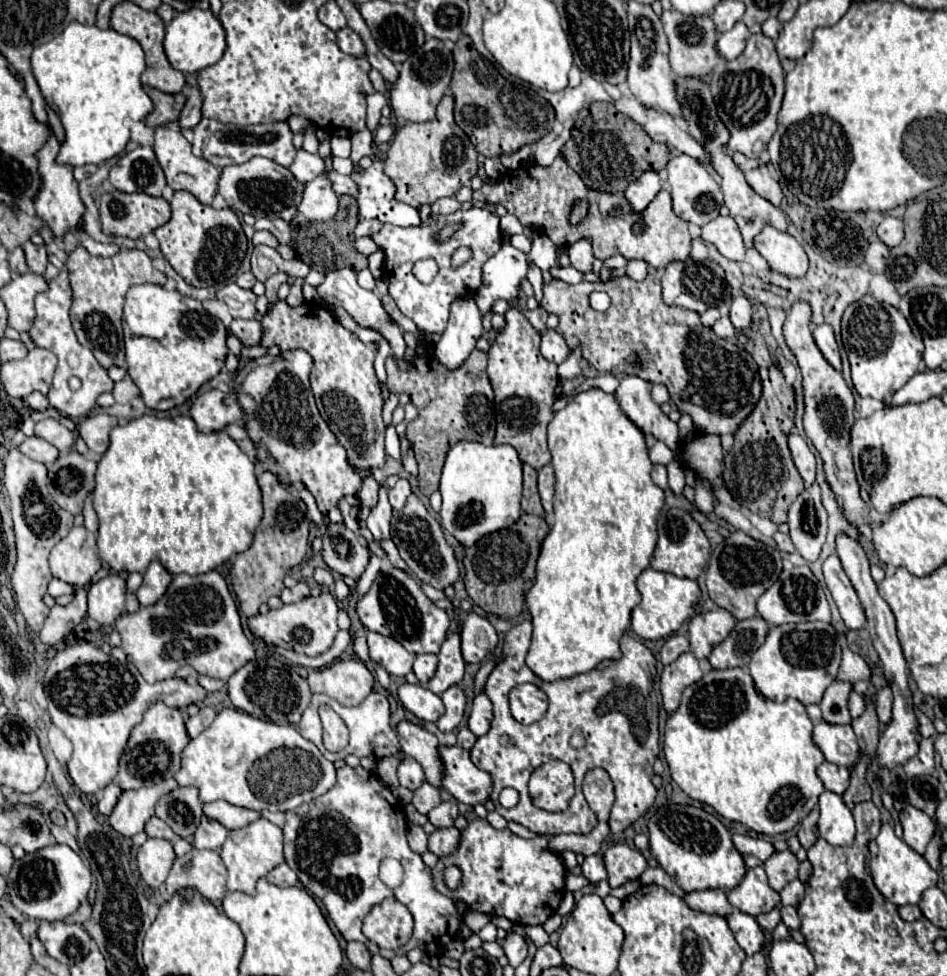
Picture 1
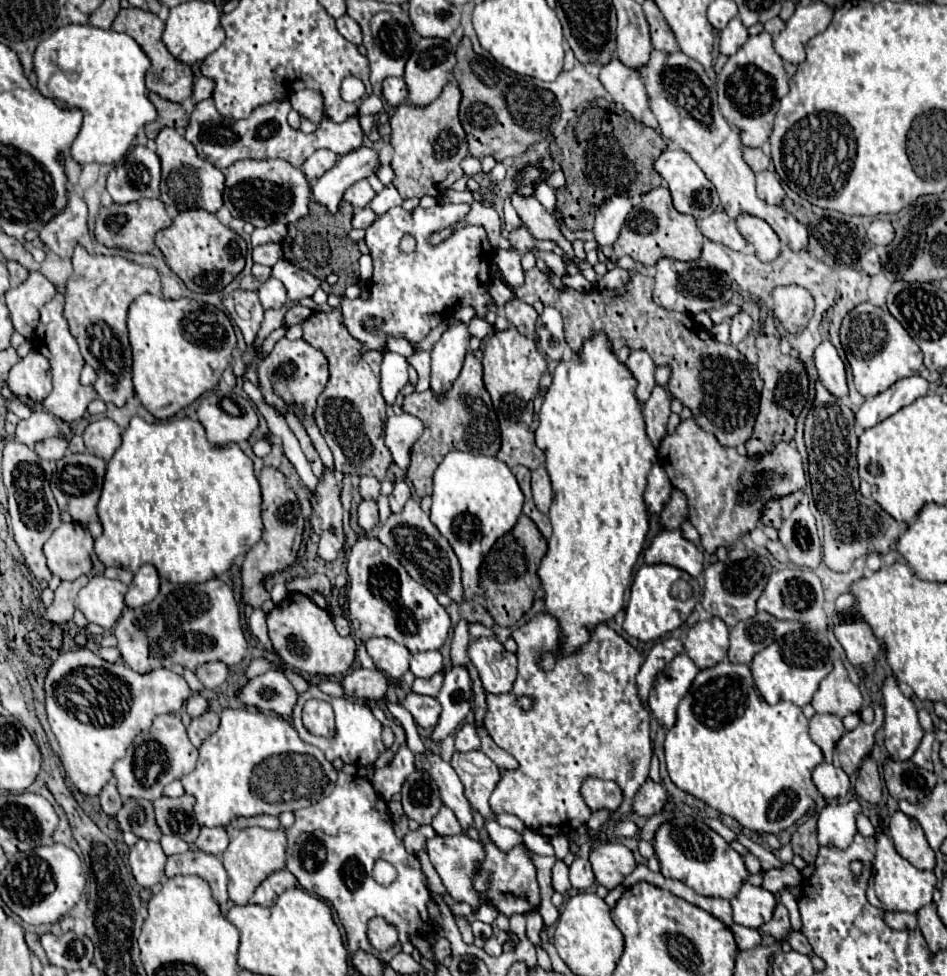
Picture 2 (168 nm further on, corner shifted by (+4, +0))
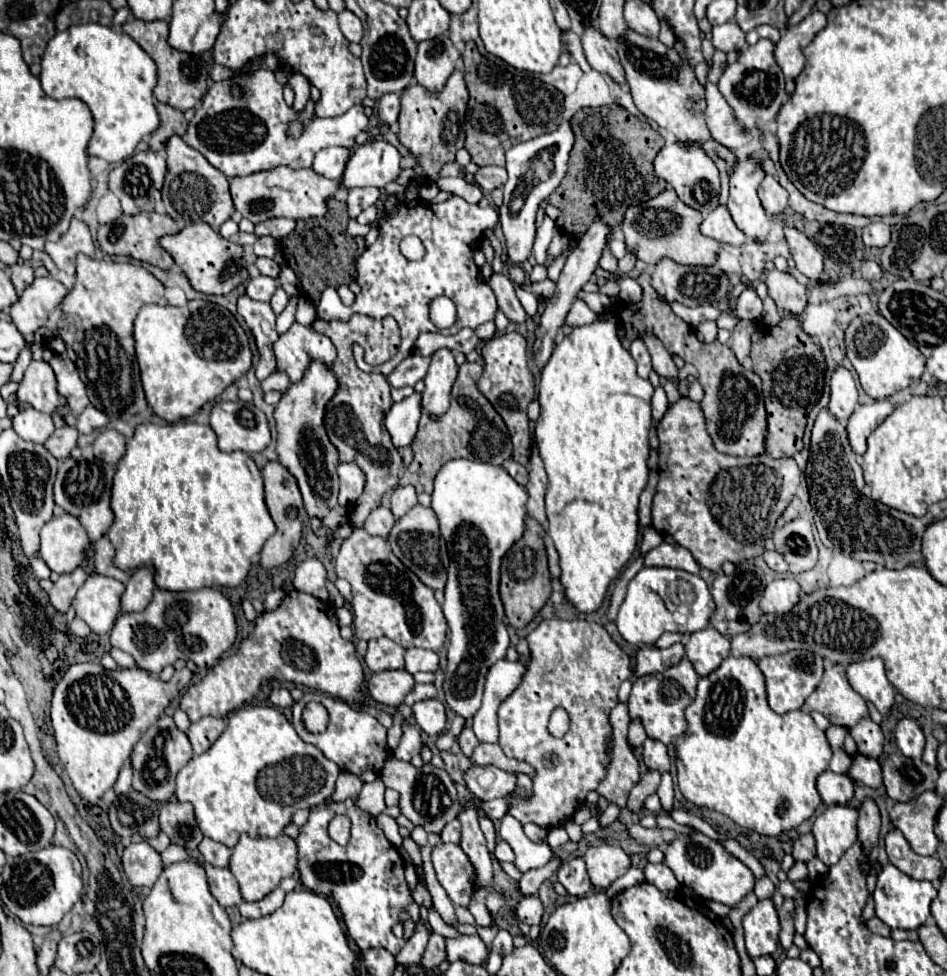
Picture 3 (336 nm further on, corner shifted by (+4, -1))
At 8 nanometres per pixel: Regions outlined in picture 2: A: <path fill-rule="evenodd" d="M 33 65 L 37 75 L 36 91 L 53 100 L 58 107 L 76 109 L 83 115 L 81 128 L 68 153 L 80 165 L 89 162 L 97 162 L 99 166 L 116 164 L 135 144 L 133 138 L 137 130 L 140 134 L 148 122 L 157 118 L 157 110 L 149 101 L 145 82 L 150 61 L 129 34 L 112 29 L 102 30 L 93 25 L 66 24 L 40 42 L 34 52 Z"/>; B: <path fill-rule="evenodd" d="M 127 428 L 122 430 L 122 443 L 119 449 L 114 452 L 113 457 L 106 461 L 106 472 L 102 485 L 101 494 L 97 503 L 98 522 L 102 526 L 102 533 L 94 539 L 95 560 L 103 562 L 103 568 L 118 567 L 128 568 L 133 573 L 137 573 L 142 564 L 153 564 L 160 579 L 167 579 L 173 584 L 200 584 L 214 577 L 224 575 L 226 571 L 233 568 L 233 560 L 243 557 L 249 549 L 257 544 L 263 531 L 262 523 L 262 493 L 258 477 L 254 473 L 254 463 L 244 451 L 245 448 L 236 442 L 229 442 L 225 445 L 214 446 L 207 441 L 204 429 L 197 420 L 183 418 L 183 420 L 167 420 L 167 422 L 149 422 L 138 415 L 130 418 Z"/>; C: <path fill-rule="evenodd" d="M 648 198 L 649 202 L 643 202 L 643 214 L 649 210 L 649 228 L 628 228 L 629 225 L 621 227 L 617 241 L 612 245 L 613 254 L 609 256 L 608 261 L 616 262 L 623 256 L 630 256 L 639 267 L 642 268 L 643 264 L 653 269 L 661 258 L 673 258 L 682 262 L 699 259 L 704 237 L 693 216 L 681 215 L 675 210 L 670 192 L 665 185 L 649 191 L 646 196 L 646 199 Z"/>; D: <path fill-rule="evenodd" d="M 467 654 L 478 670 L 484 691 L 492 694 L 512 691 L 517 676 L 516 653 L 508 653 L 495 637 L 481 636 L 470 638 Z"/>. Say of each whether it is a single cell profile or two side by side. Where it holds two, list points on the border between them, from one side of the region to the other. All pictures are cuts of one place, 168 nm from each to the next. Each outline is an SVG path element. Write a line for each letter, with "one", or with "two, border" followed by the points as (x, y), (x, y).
A: one
B: one
C: one
D: one

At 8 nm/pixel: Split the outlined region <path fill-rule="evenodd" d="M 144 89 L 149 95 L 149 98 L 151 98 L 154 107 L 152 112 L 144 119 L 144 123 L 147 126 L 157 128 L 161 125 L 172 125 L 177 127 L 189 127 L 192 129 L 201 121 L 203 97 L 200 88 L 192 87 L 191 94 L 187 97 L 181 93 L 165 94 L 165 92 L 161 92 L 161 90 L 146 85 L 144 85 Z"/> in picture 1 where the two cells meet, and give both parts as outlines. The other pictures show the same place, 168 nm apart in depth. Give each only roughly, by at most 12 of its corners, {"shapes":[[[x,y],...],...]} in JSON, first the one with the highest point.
{"shapes":[[[144,85],[153,110],[144,123],[176,126],[186,103],[183,94],[165,94]],[[192,87],[177,127],[195,128],[201,121],[201,89]]]}

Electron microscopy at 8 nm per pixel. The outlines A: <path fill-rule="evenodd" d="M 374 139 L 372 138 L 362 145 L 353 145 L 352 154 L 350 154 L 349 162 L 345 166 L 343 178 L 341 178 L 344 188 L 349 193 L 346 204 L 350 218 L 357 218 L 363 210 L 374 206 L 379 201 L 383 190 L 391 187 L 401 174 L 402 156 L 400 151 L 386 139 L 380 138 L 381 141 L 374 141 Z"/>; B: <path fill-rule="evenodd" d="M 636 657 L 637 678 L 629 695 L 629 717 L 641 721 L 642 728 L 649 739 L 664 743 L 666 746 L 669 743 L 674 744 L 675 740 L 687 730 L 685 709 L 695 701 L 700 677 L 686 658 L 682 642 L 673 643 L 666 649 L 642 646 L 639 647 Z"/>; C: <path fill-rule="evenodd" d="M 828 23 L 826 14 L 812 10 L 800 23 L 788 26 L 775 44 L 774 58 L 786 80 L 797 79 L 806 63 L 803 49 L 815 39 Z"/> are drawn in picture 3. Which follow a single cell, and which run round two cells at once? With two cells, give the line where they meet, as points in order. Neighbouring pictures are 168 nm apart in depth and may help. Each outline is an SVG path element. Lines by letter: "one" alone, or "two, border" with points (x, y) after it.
A: two, border (347, 189), (369, 185), (382, 191)
B: two, border (685, 658), (662, 671), (637, 676)
C: one

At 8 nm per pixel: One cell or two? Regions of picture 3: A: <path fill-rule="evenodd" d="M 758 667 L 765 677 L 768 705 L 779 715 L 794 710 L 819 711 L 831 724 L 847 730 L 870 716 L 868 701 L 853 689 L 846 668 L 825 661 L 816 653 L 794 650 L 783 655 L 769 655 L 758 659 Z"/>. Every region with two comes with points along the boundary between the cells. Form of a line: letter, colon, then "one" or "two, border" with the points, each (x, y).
A: two, border (825, 661), (822, 676), (814, 689), (804, 699), (801, 705), (802, 709)

